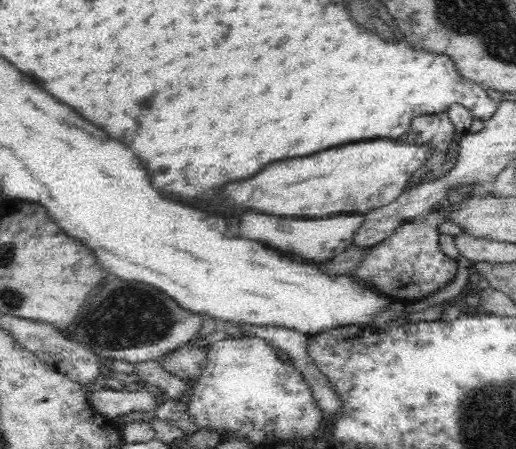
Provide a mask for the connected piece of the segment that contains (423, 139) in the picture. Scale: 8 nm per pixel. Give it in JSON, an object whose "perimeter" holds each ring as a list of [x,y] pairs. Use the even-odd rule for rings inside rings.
{"perimeter":[[[448,112],[414,117],[411,128],[405,135],[400,136],[398,141],[407,144],[425,144],[430,147],[430,157],[410,178],[407,189],[412,189],[425,180],[439,178],[447,172],[447,166],[443,166],[453,138],[455,138],[455,128]]]}

